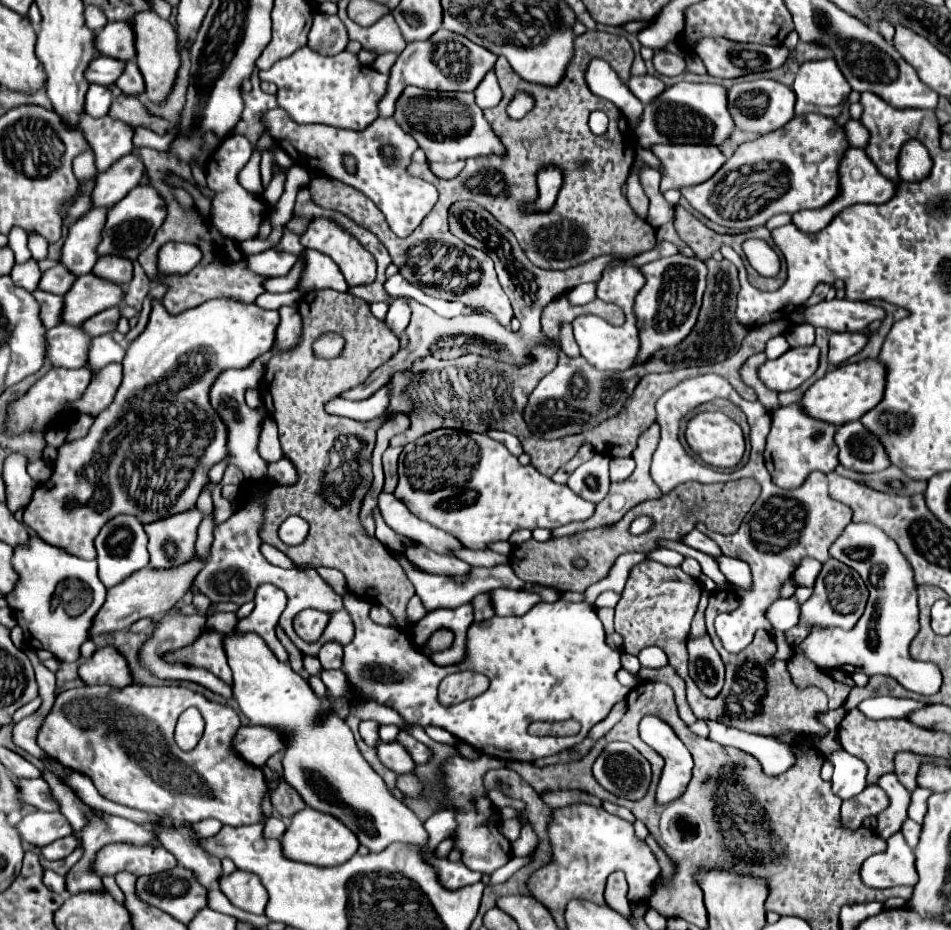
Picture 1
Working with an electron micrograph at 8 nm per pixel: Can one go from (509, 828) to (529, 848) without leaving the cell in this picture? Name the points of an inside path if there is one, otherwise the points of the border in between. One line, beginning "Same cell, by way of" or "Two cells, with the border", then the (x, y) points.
Two cells, with the border (510, 843), (513, 843), (515, 842), (515, 840), (519, 839), (522, 827), (524, 826), (524, 822)

